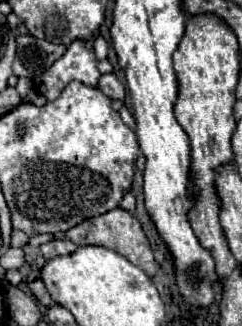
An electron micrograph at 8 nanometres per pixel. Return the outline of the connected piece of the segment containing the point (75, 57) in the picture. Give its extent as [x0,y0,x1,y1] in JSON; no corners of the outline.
[39,40,101,100]

